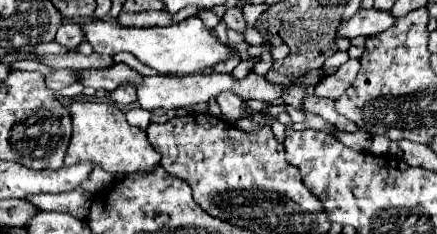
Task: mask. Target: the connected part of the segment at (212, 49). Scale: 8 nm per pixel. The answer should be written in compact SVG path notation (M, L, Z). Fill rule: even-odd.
M190 17L186 21L168 27L136 29L136 27L122 27L116 21L94 21L82 25L82 29L86 41L94 47L96 53L116 55L128 51L136 55L138 61L152 67L160 75L192 75L194 71L214 69L220 61L226 61L234 53L238 53L234 47L222 43L198 17Z

